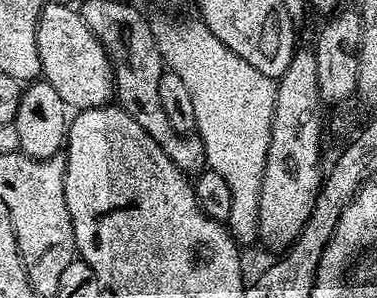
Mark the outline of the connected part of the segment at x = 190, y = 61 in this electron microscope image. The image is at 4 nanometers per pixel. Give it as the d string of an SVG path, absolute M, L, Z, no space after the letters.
M198 17L150 19L166 69L181 76L193 99L195 130L203 142L206 165L229 184L231 203L226 225L236 243L259 238L259 193L271 139L275 82L241 60Z

